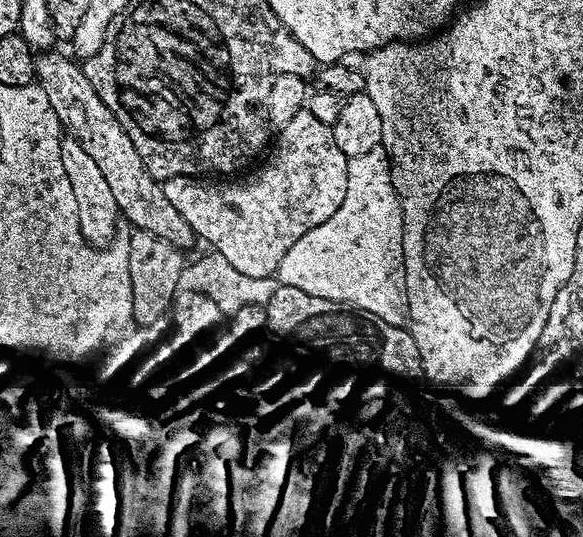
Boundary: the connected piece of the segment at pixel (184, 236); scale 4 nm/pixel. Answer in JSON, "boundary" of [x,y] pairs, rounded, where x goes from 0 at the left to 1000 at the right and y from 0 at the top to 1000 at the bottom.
{"boundary":[[[89,89],[63,102],[62,153],[84,184],[105,236],[132,261],[177,322],[201,376],[204,400],[214,412],[218,408],[225,423],[254,430],[268,443],[322,466],[336,451],[331,425],[312,399],[305,399],[304,385],[286,374],[280,341],[250,317],[237,279],[230,277],[230,264],[156,158],[142,125],[125,106],[120,110],[96,95]]]}

